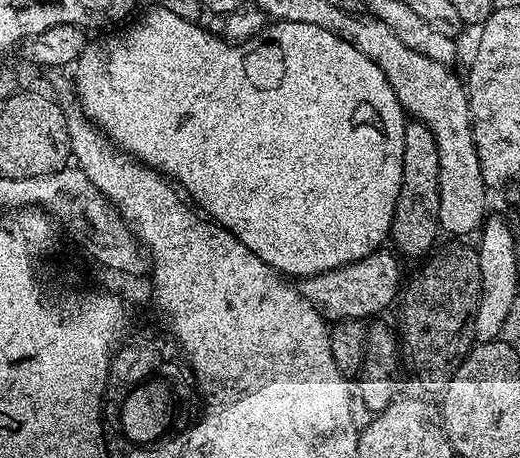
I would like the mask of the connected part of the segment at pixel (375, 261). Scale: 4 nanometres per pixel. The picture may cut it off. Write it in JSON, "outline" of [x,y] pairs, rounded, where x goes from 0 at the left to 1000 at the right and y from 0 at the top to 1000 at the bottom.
{"outline":[[[727,544],[698,561],[692,574],[669,574],[613,600],[596,600],[585,618],[585,644],[619,681],[656,697],[702,701],[708,688],[725,688],[738,670],[758,668],[763,653],[756,640],[763,618],[763,581],[756,566],[738,559]]]}

